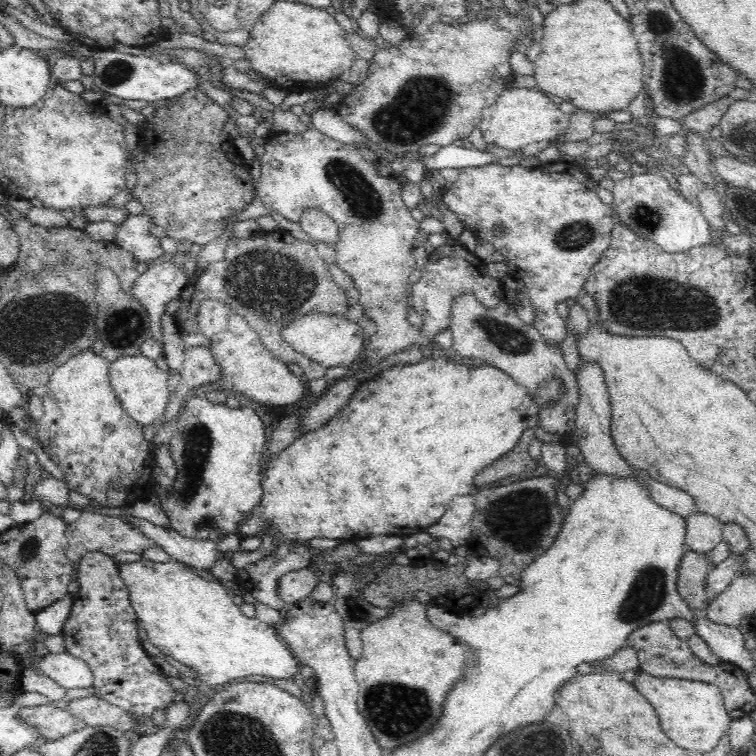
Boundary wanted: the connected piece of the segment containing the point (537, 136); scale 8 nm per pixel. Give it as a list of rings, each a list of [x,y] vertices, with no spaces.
[[[512,86],[501,92],[501,96],[493,106],[484,108],[479,124],[486,144],[513,151],[524,148],[532,142],[554,141],[566,132],[558,128],[569,126],[570,120],[562,114],[560,106],[552,102],[544,91]]]

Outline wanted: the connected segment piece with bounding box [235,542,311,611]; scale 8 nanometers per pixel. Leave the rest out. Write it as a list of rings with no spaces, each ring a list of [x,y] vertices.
[[[282,542],[274,553],[239,570],[235,581],[260,603],[279,611],[287,603],[278,595],[280,578],[293,572],[292,570],[307,567],[310,561],[310,548],[307,545],[300,542]]]

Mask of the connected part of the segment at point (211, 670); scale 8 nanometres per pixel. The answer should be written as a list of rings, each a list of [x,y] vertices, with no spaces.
[[[142,558],[139,561],[122,562],[118,567],[119,576],[129,590],[132,608],[150,642],[164,655],[194,669],[196,676],[208,686],[218,689],[232,683],[235,678],[250,674],[290,680],[296,672],[300,672],[300,663],[293,652],[278,640],[277,625],[244,616],[241,607],[234,605],[222,583],[206,580],[193,567],[172,560],[153,562]]]

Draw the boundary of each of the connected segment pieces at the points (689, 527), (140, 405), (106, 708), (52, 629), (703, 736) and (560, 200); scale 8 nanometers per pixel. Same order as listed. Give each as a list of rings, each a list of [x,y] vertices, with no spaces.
[[[694,512],[686,518],[685,546],[687,550],[708,553],[723,541],[723,522],[712,515]]]
[[[143,355],[122,356],[110,364],[109,372],[112,388],[122,408],[142,427],[150,426],[166,412],[170,400],[168,376],[156,366],[156,362]]]
[[[96,695],[76,698],[66,704],[66,709],[88,726],[114,727],[124,733],[135,727],[136,717]]]
[[[68,593],[66,596],[62,596],[60,600],[56,600],[55,603],[50,604],[48,608],[35,613],[36,624],[40,635],[62,635],[64,625],[70,616],[73,604],[73,594]]]
[[[638,670],[633,685],[656,709],[666,736],[689,753],[700,755],[712,752],[722,736],[729,732],[733,718],[724,706],[722,691],[715,684],[676,677],[660,678]]]
[[[513,161],[461,168],[455,182],[440,188],[443,204],[459,216],[467,229],[492,243],[506,258],[508,276],[526,282],[528,297],[535,312],[534,326],[547,344],[561,344],[567,338],[566,320],[554,312],[554,306],[567,298],[580,296],[592,267],[609,247],[616,223],[613,207],[600,201],[587,183],[588,176],[579,167],[564,172],[546,172],[535,168],[528,170]]]

